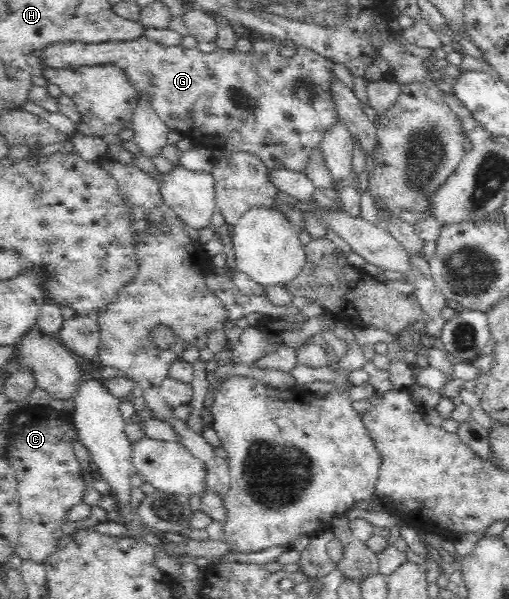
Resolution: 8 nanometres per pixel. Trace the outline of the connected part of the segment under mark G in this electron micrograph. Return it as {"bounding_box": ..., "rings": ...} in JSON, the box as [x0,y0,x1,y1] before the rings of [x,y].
{"bounding_box":[42,36,338,172],"rings":[[[145,36],[138,37],[137,39],[134,39],[132,41],[112,41],[112,42],[105,42],[105,43],[96,43],[96,44],[90,44],[90,43],[83,43],[83,42],[78,42],[78,41],[62,41],[62,42],[57,42],[54,44],[51,44],[48,48],[44,49],[44,53],[42,53],[42,59],[44,60],[44,63],[47,65],[49,68],[56,68],[56,69],[66,69],[66,67],[80,67],[80,65],[106,65],[106,63],[111,63],[112,65],[117,65],[118,67],[121,67],[129,77],[129,80],[131,81],[131,84],[137,89],[137,92],[140,94],[142,93],[149,93],[151,95],[151,102],[152,102],[152,107],[154,108],[154,111],[160,116],[160,119],[164,121],[166,124],[166,127],[168,129],[172,129],[172,131],[178,131],[180,133],[181,137],[188,137],[193,141],[194,144],[200,145],[204,148],[209,148],[209,149],[228,149],[229,151],[232,152],[248,152],[252,153],[255,156],[258,156],[258,159],[262,160],[264,164],[266,164],[266,167],[269,169],[278,169],[278,167],[282,167],[284,169],[291,169],[292,171],[299,171],[299,172],[304,172],[309,160],[309,157],[311,156],[311,151],[313,149],[316,149],[320,145],[320,141],[322,141],[323,134],[326,133],[326,129],[334,123],[335,118],[338,116],[336,113],[336,110],[334,110],[334,100],[330,99],[330,92],[327,91],[327,82],[330,81],[330,73],[333,73],[333,62],[328,60],[327,58],[324,58],[321,54],[315,53],[314,51],[311,51],[310,49],[298,46],[295,49],[295,54],[293,55],[292,58],[287,58],[281,55],[281,43],[280,41],[276,41],[274,39],[270,38],[261,38],[261,39],[256,39],[254,43],[252,43],[252,48],[250,48],[248,51],[252,49],[252,53],[242,53],[242,51],[239,51],[236,47],[232,51],[228,51],[228,49],[216,49],[215,51],[212,51],[212,53],[202,53],[202,51],[198,51],[197,48],[195,49],[186,49],[186,47],[182,47],[182,45],[178,46],[171,46],[171,47],[166,47],[162,46],[160,43],[157,43],[156,41],[153,41],[152,39],[148,39]]]}

